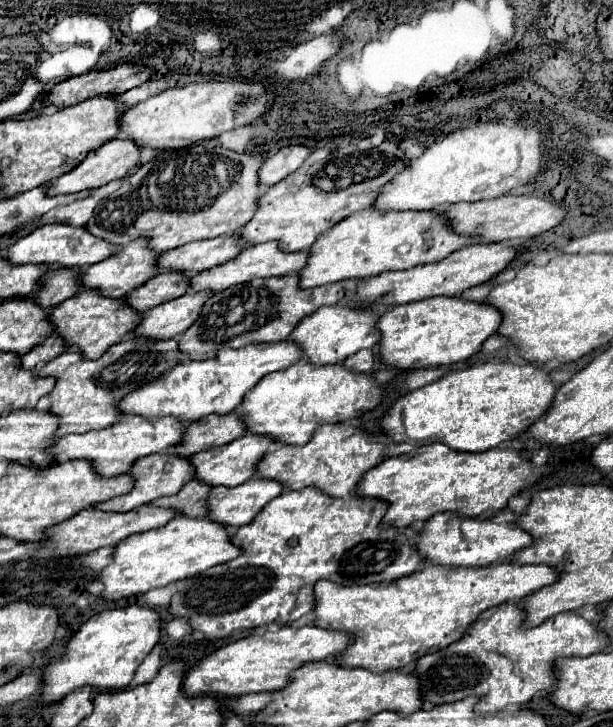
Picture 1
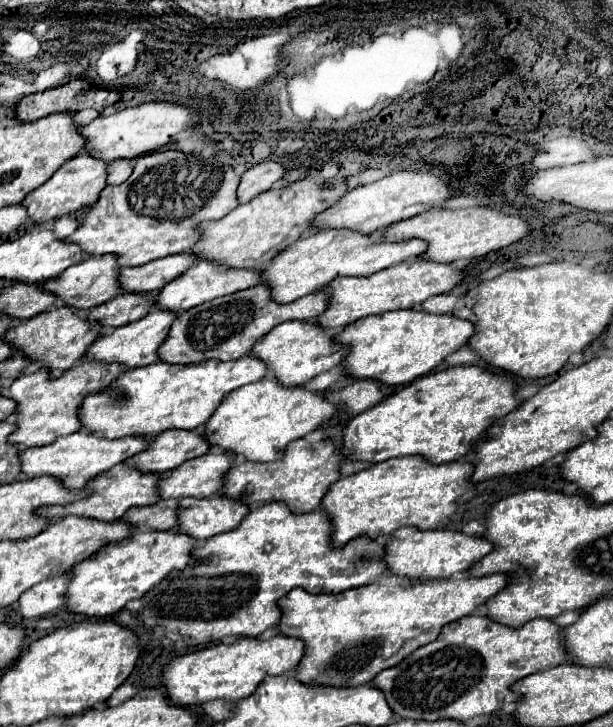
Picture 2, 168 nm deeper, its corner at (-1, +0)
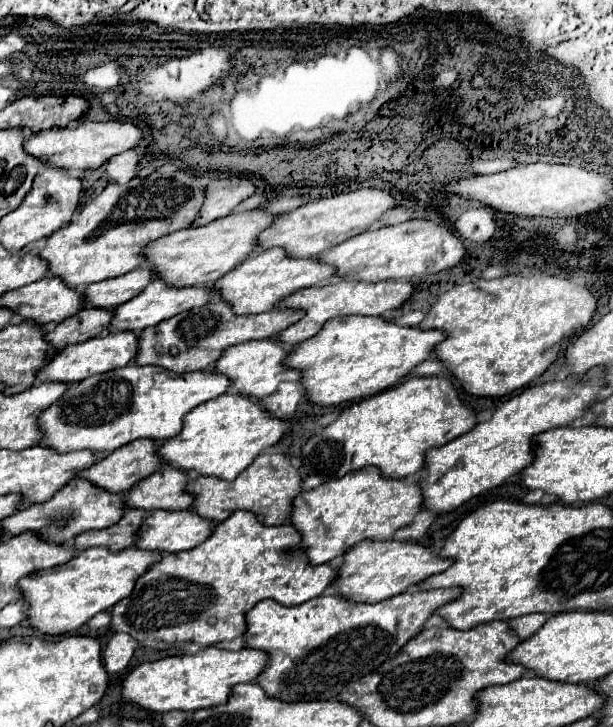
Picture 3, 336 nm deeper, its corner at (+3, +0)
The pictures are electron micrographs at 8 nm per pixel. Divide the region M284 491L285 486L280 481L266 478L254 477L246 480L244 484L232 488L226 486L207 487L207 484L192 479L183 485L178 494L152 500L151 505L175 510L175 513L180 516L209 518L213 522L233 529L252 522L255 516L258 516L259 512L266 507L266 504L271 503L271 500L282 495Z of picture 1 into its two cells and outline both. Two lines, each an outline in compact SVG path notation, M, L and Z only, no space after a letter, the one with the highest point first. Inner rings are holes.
M256 477L232 488L211 487L206 499L206 518L231 529L245 526L284 491L280 481Z
M196 479L189 480L179 490L178 494L152 500L151 505L175 510L180 516L189 518L206 518L208 510L206 499L211 487Z

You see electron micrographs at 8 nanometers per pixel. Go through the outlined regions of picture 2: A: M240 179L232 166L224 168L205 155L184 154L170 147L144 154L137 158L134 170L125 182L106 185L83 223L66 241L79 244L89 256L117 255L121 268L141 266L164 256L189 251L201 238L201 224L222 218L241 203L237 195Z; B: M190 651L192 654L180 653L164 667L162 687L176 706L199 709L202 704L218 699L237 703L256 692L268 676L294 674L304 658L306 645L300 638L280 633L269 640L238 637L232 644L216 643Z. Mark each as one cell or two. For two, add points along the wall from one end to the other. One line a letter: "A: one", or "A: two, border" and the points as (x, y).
A: one
B: one

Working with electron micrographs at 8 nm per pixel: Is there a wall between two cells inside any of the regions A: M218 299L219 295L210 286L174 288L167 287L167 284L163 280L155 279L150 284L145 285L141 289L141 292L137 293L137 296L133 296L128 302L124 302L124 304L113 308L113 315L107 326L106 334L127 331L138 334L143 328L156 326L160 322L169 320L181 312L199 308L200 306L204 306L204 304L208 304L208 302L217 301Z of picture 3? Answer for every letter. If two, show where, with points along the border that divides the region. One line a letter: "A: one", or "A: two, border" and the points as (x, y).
A: one

